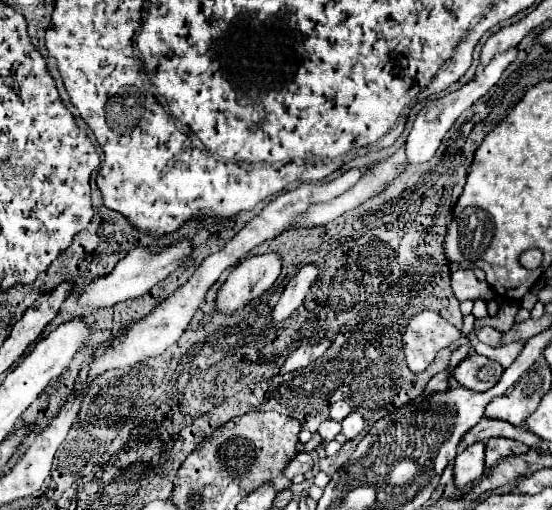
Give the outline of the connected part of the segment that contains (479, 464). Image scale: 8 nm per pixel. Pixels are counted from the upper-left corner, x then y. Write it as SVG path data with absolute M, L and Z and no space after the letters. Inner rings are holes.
M477 441L455 457L455 481L463 489L469 481L479 481L485 471L485 443Z

